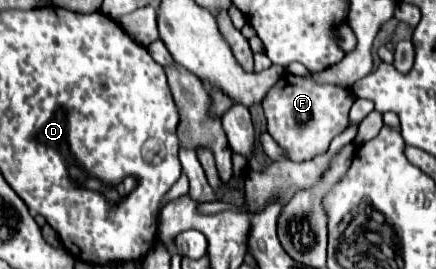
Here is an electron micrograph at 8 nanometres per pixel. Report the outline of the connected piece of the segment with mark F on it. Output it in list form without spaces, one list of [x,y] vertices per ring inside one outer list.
[[[283,74],[273,90],[269,90],[269,96],[263,104],[267,130],[275,142],[287,150],[289,160],[311,160],[317,154],[325,154],[331,140],[347,128],[347,116],[353,102],[355,94],[345,86],[319,84],[307,76]]]

